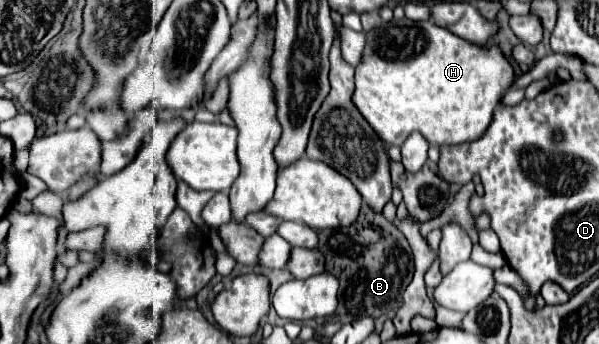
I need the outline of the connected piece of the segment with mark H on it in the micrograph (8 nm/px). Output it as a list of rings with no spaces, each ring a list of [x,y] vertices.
[[[409,18],[391,20],[371,32],[365,32],[367,44],[363,62],[355,68],[353,102],[379,138],[387,144],[401,146],[411,132],[421,132],[431,146],[465,144],[481,138],[493,120],[493,110],[501,104],[503,94],[515,84],[515,70],[497,44],[473,46],[431,20],[413,22]]]

